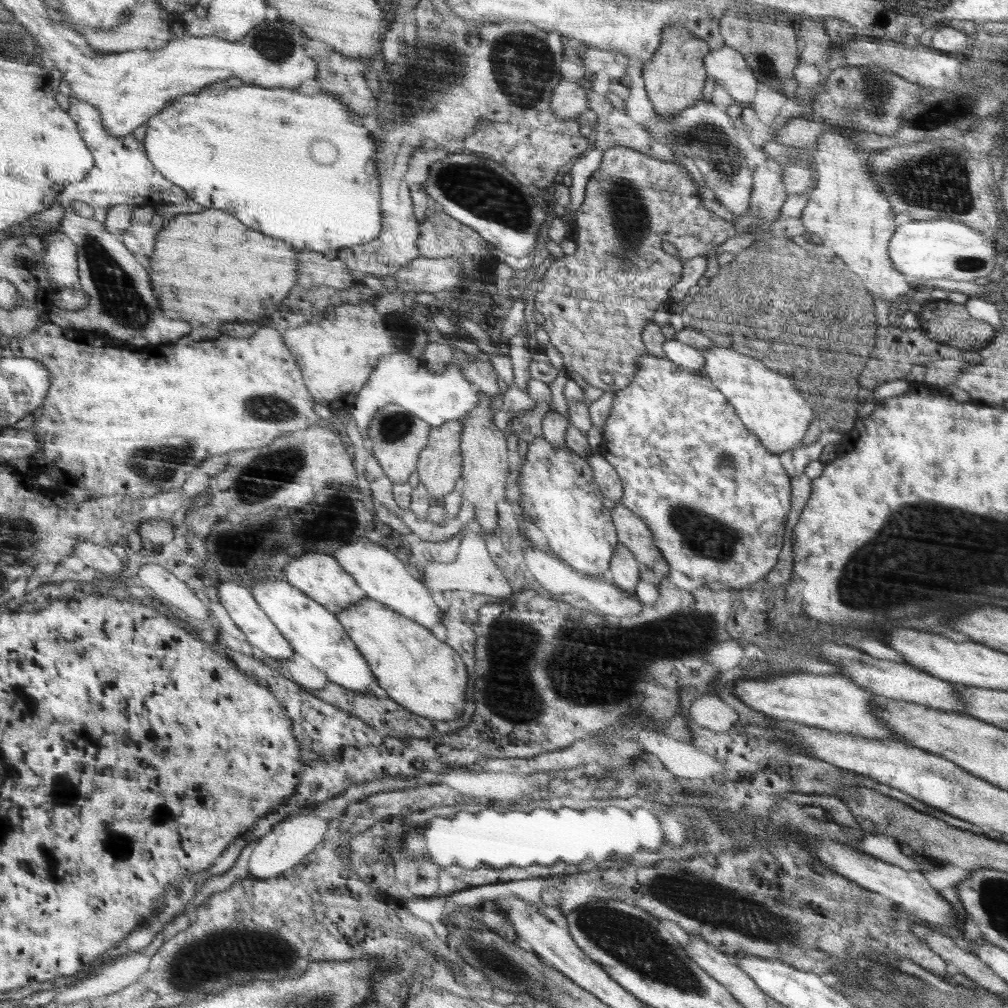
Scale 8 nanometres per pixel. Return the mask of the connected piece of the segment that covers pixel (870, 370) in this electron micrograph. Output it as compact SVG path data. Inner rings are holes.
M887 322L882 326L879 330L879 340L875 342L875 352L872 353L871 360L868 361L867 368L862 374L864 388L875 389L885 382L904 379L907 374L910 374L915 364L924 365L946 357L960 356L960 358L966 358L971 365L980 364L984 361L978 351L964 351L934 341L930 337L926 337L920 328L894 327ZM882 326L886 326L886 328L882 328Z

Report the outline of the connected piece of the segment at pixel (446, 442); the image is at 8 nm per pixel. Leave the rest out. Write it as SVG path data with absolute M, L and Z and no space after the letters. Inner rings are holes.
M460 419L449 420L430 430L428 445L420 454L417 472L421 484L426 488L431 498L442 499L460 486L460 479L463 475L462 434L463 426Z

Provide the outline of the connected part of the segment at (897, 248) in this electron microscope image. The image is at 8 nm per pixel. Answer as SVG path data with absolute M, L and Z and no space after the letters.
M948 219L912 221L896 229L889 246L891 262L908 282L946 278L958 281L982 281L999 263L994 239L980 234L966 223Z

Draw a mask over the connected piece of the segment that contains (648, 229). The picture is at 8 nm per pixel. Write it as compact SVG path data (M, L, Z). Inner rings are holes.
M612 147L604 151L600 166L590 175L585 188L585 197L582 204L575 212L575 226L577 226L576 235L576 253L570 256L564 256L556 259L546 269L546 273L542 277L540 288L535 294L535 298L530 302L530 310L538 310L544 316L544 323L541 327L548 333L550 342L556 346L556 350L562 354L564 360L563 366L566 371L576 372L582 378L596 388L601 388L604 392L616 392L626 388L634 380L635 375L639 372L639 360L646 354L649 354L647 347L644 346L642 334L647 324L653 322L654 313L664 302L672 302L670 298L671 289L674 288L683 276L684 264L695 257L708 255L718 245L731 240L734 237L734 226L724 222L722 217L718 218L716 214L712 214L710 210L706 210L698 198L698 188L694 186L692 178L688 176L688 172L682 168L680 162L664 162L662 159L652 158L651 155L644 154L642 151L634 150L628 147ZM664 242L670 242L676 248L676 256L668 254L662 249ZM602 374L610 374L612 376L612 384L606 384L600 376Z

